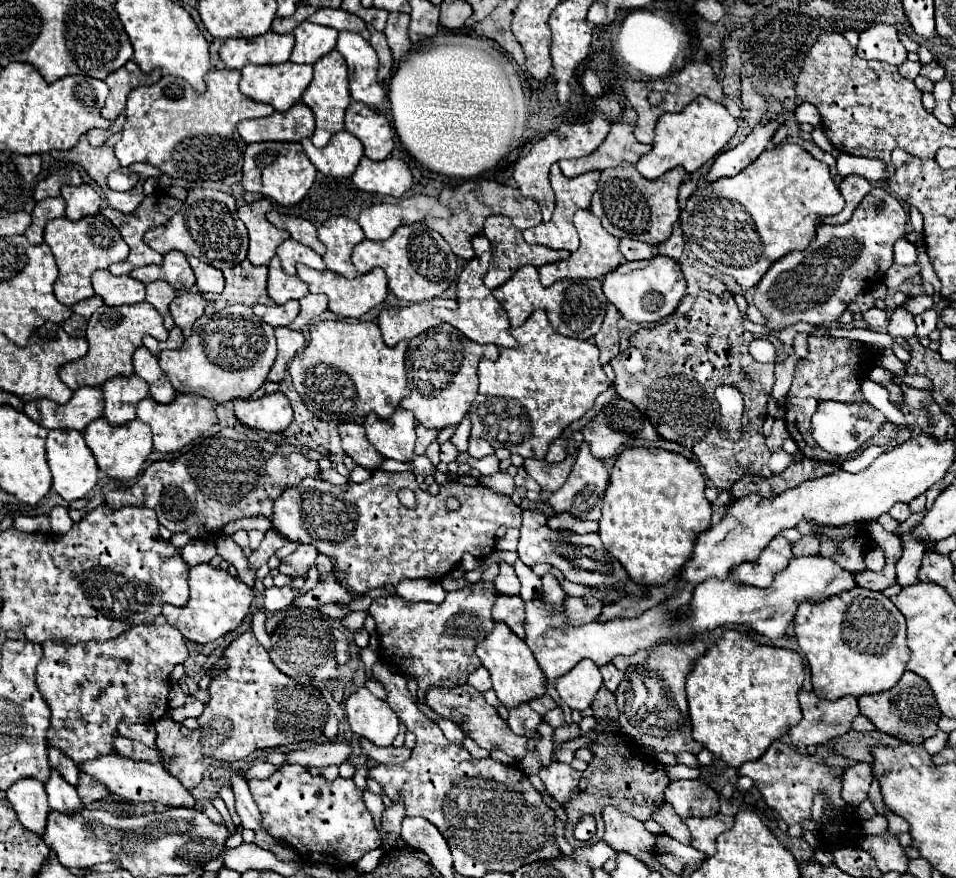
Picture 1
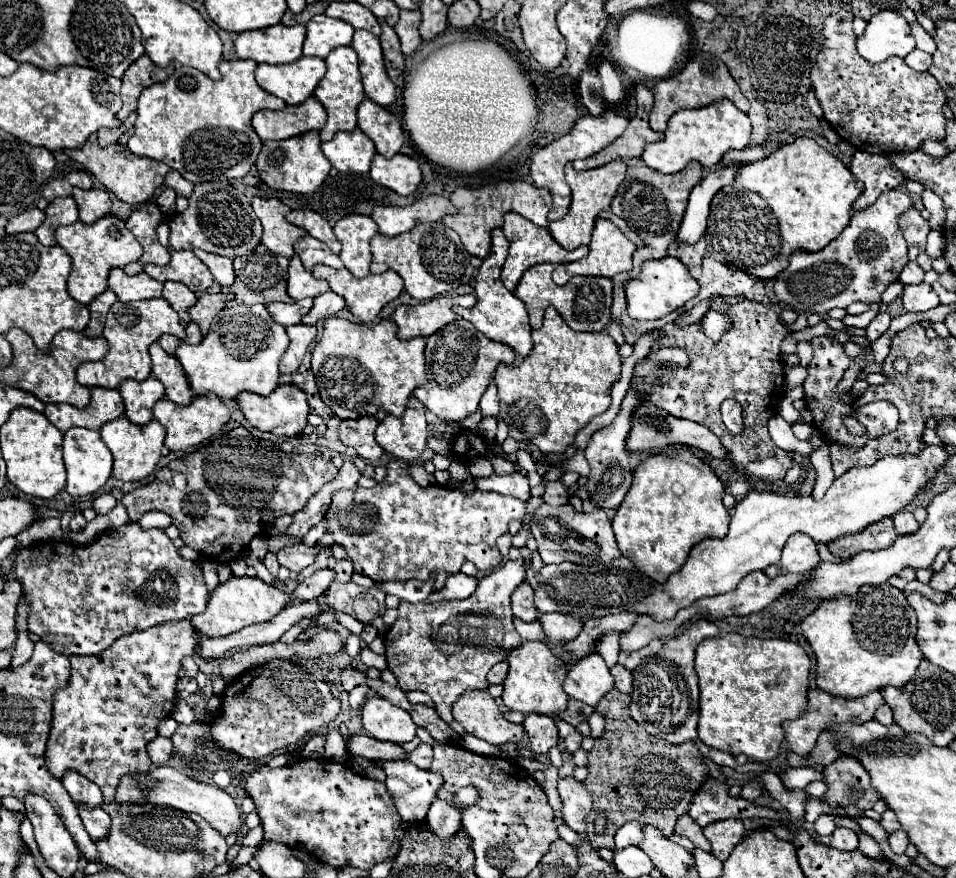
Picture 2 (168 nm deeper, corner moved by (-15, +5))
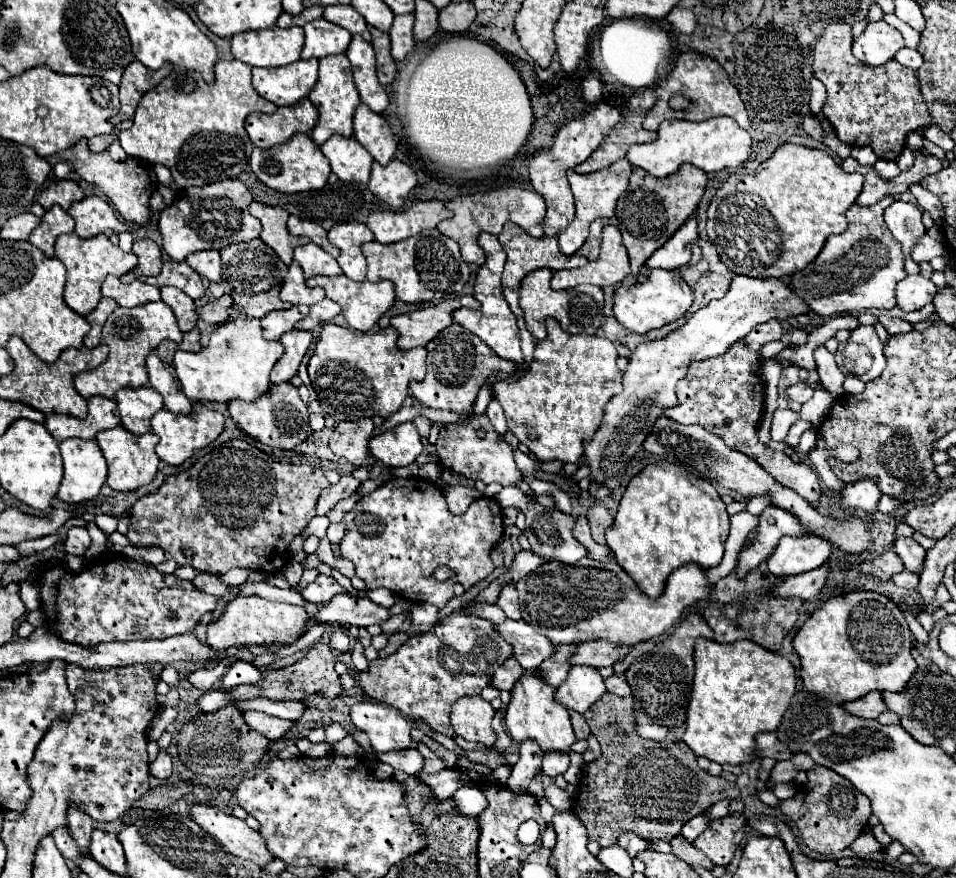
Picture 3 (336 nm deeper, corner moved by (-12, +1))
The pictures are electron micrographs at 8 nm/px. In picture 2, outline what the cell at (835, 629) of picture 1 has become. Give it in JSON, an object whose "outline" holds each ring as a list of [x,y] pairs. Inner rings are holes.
{"outline":[[[891,584],[863,586],[855,596],[839,596],[821,602],[819,608],[803,620],[801,630],[817,656],[817,686],[841,698],[859,698],[863,694],[869,694],[871,690],[881,690],[889,684],[905,686],[913,678],[919,662],[923,660],[921,648],[915,642],[915,610],[907,604],[905,594]]]}

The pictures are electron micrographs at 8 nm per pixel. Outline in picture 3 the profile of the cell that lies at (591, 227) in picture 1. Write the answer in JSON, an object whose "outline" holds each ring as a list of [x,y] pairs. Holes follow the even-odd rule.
{"outline":[[[606,224],[602,230],[602,250],[598,260],[588,262],[576,270],[556,270],[552,276],[554,290],[568,290],[580,284],[594,286],[616,286],[626,276],[630,276],[628,252],[622,244],[622,234],[616,226]]]}

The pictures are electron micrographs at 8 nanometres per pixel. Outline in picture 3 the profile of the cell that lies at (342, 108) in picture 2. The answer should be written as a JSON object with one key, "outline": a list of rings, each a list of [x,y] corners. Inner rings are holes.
{"outline":[[[336,54],[336,56],[326,56],[320,60],[320,74],[318,74],[318,82],[314,84],[314,88],[308,94],[310,102],[318,108],[318,124],[314,126],[310,138],[322,146],[330,136],[340,134],[344,138],[352,136],[352,116],[356,106],[360,104],[358,98],[358,90],[354,86],[352,80],[352,72],[350,72],[350,62],[346,58],[346,54]]]}

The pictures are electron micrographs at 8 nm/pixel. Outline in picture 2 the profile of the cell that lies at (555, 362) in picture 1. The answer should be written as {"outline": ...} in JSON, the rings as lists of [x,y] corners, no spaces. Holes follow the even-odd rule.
{"outline":[[[555,308],[545,310],[543,326],[531,332],[533,350],[527,358],[515,364],[499,364],[495,370],[495,384],[499,390],[501,412],[499,420],[509,426],[509,436],[517,442],[531,442],[543,454],[561,454],[569,444],[573,444],[575,434],[585,428],[587,420],[603,414],[611,404],[611,384],[619,380],[621,356],[615,340],[607,332],[575,332],[567,322],[555,312]]]}

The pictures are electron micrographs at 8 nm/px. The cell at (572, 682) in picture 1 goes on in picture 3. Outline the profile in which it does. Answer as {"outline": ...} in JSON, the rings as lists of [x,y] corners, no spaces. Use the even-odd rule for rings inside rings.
{"outline":[[[572,666],[568,678],[558,686],[554,700],[568,710],[584,714],[606,692],[604,680],[592,666]]]}

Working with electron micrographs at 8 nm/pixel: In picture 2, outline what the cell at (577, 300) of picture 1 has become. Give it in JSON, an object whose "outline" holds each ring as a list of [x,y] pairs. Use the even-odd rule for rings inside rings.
{"outline":[[[537,264],[529,268],[517,288],[515,296],[521,298],[527,306],[531,328],[541,328],[541,320],[545,314],[545,308],[555,306],[557,312],[563,316],[563,320],[579,332],[601,332],[609,324],[609,310],[613,302],[613,284],[609,278],[599,278],[599,276],[573,276],[565,286],[557,286],[551,280],[551,272],[556,268],[555,264]]]}

